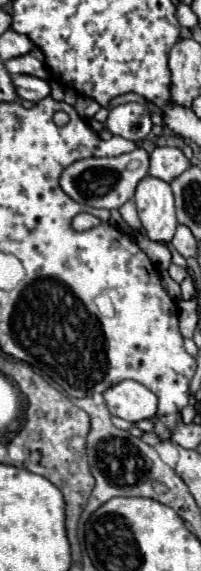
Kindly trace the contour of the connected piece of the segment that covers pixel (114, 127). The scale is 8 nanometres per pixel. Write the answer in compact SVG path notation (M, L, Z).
M124 103L118 105L110 111L108 121L106 121L106 129L112 135L124 137L128 141L144 141L146 135L152 129L152 121L150 121L150 113L144 105L140 103Z

